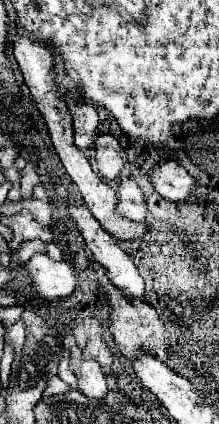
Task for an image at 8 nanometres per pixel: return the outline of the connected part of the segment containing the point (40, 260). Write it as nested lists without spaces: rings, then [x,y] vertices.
[[[34,255],[24,267],[32,277],[32,293],[42,299],[68,297],[76,287],[76,275],[66,261],[52,261],[48,255]]]

